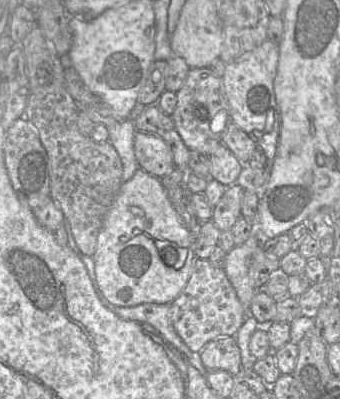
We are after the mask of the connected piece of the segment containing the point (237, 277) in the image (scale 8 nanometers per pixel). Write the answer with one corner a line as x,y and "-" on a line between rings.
257,232
251,234
244,243
227,252
223,265
229,281
233,285
242,306
247,309
248,314
256,293
249,276
250,260
255,249
262,245
262,239
264,238

